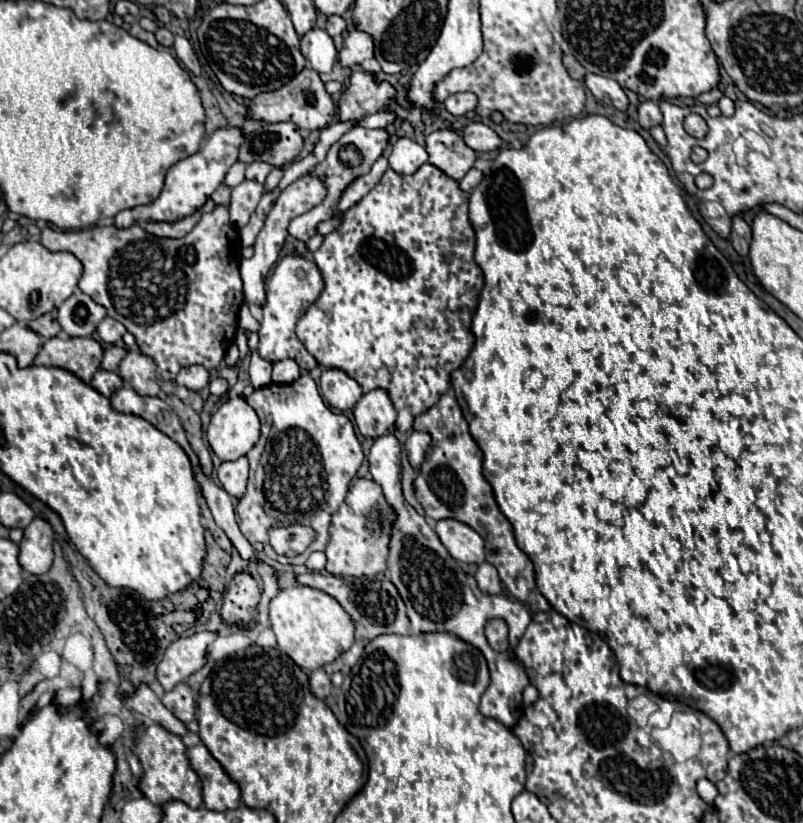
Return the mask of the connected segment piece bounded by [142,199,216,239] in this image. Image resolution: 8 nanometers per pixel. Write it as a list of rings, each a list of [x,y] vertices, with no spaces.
[[[208,199],[202,209],[198,209],[196,213],[184,217],[182,221],[174,221],[174,223],[144,223],[142,229],[150,235],[156,235],[156,237],[170,237],[170,239],[178,239],[178,237],[184,237],[186,233],[190,233],[194,229],[194,225],[200,221],[200,217],[208,211],[212,211],[216,205],[212,199]]]

